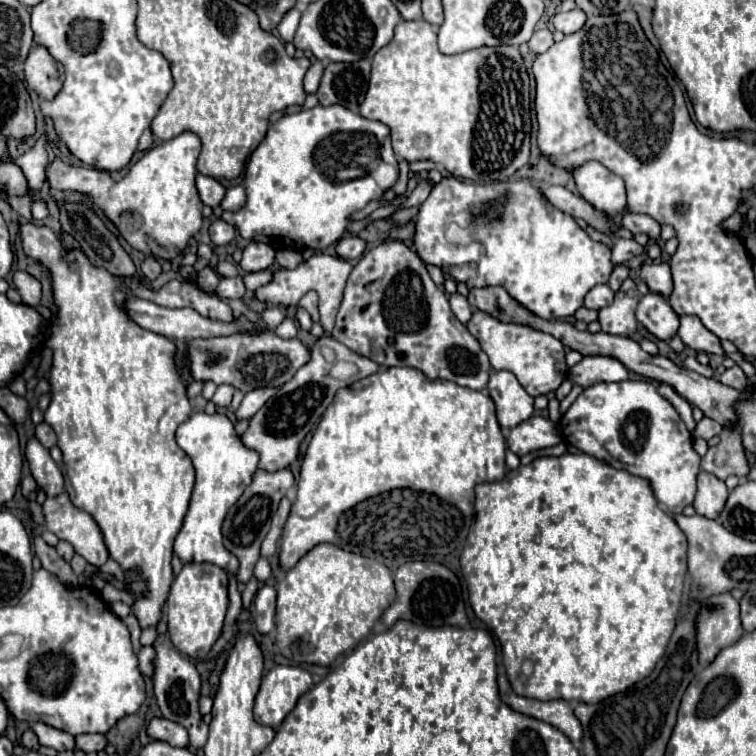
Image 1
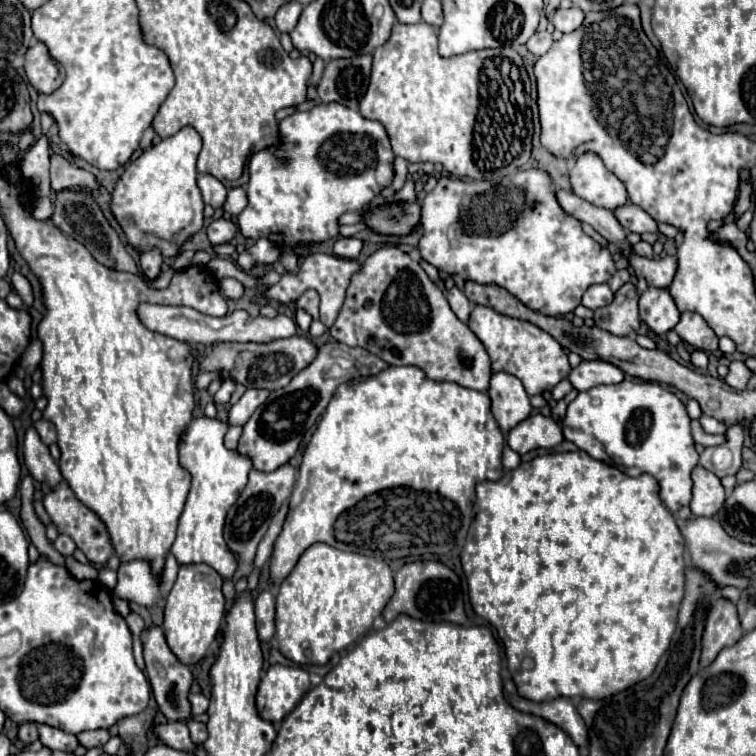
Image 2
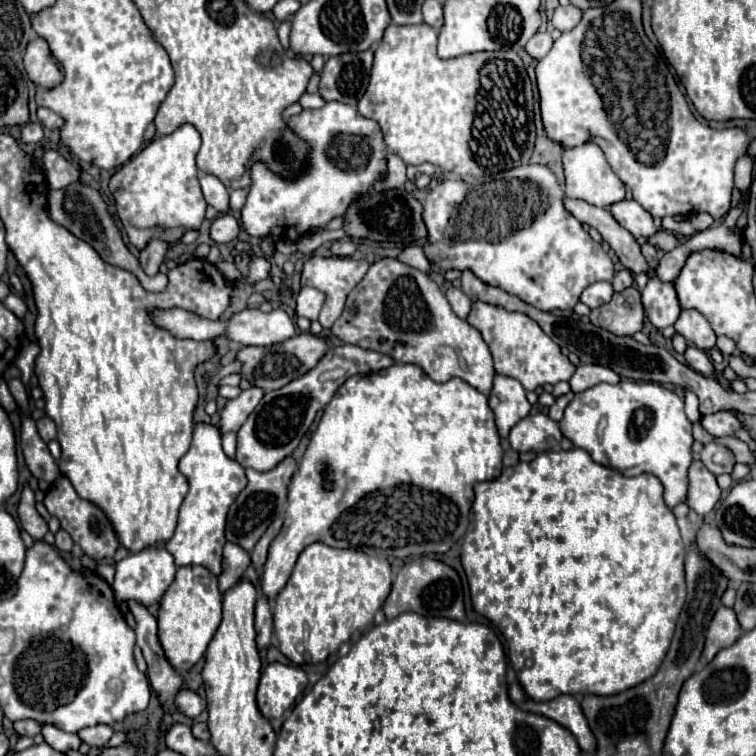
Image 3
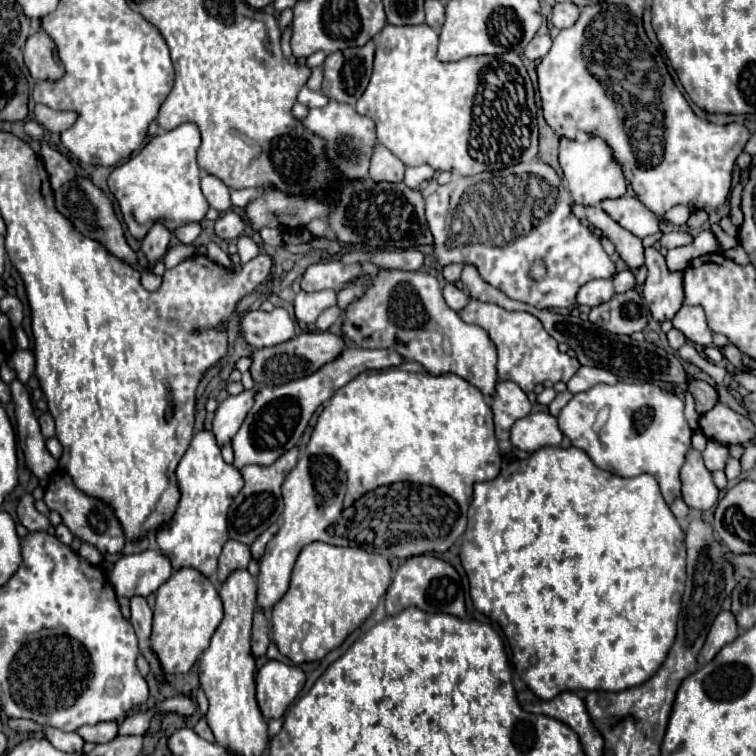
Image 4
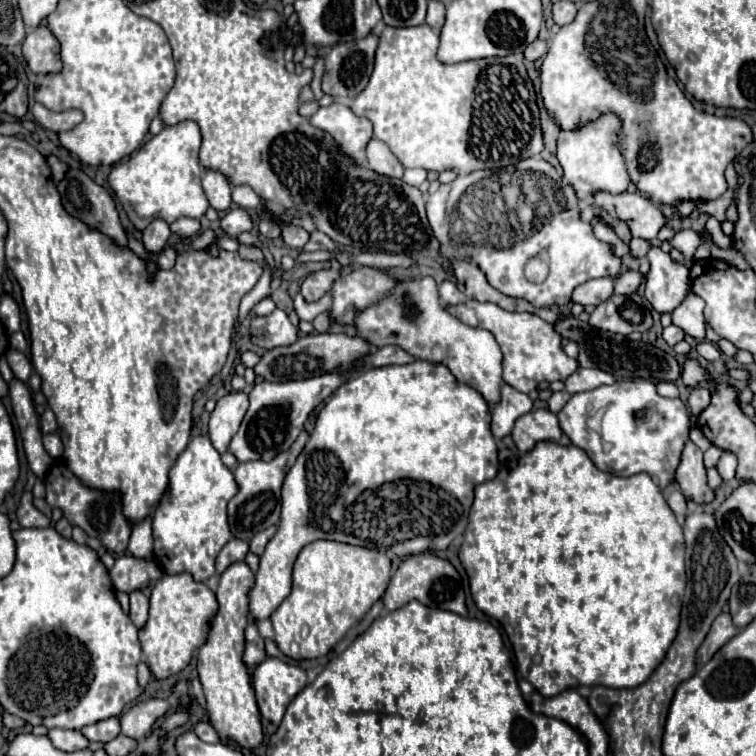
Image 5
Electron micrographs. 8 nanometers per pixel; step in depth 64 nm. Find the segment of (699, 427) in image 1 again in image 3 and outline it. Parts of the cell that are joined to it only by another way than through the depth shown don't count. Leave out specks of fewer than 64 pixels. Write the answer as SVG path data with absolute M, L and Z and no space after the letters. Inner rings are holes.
M716 412L710 416L702 416L702 426L712 436L732 436L736 428L740 428L740 420L732 412Z

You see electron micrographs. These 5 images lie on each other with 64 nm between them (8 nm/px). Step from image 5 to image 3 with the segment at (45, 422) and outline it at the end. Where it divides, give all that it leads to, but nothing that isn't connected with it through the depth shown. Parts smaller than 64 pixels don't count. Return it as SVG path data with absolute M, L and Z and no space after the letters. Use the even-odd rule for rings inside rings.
M48 416L40 418L36 424L38 424L38 432L40 432L44 442L50 442L50 440L56 438L56 426L54 426L54 422Z

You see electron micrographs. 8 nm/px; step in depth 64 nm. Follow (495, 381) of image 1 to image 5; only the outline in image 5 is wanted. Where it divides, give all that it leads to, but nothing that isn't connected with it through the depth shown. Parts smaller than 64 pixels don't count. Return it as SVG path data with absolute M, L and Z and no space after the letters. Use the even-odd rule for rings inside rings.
M502 384L502 398L492 408L492 434L494 434L494 438L502 440L504 436L508 436L512 432L514 422L520 416L528 414L530 410L532 410L532 400L524 392L512 388L510 384Z

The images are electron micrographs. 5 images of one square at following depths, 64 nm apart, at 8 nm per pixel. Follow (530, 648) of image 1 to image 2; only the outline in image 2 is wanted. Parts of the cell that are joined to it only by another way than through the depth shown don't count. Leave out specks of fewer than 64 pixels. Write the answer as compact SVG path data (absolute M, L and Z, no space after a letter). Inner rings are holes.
M582 450L546 454L534 458L532 462L520 464L496 482L480 482L476 486L474 512L476 516L470 526L466 546L460 554L462 568L468 580L470 604L480 618L484 618L496 628L506 650L508 670L520 696L534 702L554 700L560 696L604 700L630 688L636 682L642 682L654 672L660 656L668 650L670 638L676 628L676 618L685 592L686 569L690 560L685 556L685 540L676 526L674 516L664 508L664 504L660 504L656 480L652 480L652 476L630 478L616 466L594 460Z

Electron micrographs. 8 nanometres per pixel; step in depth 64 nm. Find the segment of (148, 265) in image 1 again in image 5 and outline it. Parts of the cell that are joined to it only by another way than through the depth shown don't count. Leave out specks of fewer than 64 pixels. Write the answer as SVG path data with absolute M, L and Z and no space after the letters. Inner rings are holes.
M154 220L144 232L142 232L142 242L144 242L144 248L148 254L156 256L164 250L164 246L168 244L168 238L170 238L170 228L168 224L164 224L164 220Z

